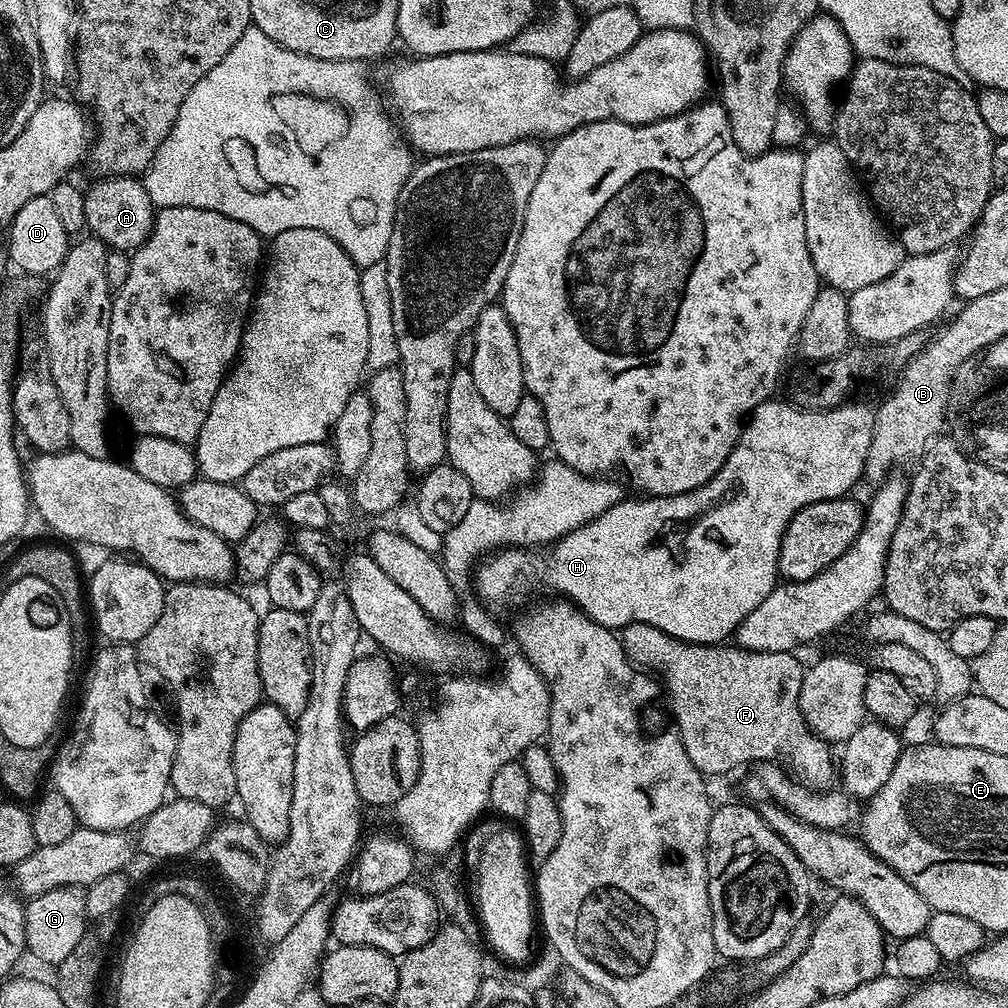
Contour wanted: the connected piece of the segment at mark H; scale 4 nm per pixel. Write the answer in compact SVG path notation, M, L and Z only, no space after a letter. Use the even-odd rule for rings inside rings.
M769 398L761 402L748 417L743 428L740 429L740 437L730 450L722 470L710 478L698 490L690 490L686 494L677 496L649 496L636 498L640 500L628 500L621 498L618 503L612 504L610 510L598 514L590 522L578 526L570 534L566 534L555 544L547 549L548 552L536 564L536 572L540 580L548 588L553 588L553 593L572 601L576 607L582 609L589 618L604 628L619 630L633 622L642 622L646 626L654 626L674 638L683 640L685 644L718 644L723 645L724 640L735 633L736 628L744 621L750 610L758 610L758 605L770 594L778 583L778 569L780 567L780 547L782 546L782 534L790 522L790 518L798 510L810 506L814 502L823 500L839 500L847 497L848 492L856 483L861 483L864 474L864 459L870 450L870 438L874 434L875 411L864 404L852 404L845 402L838 408L827 410L801 410L791 403L783 404L780 398Z

